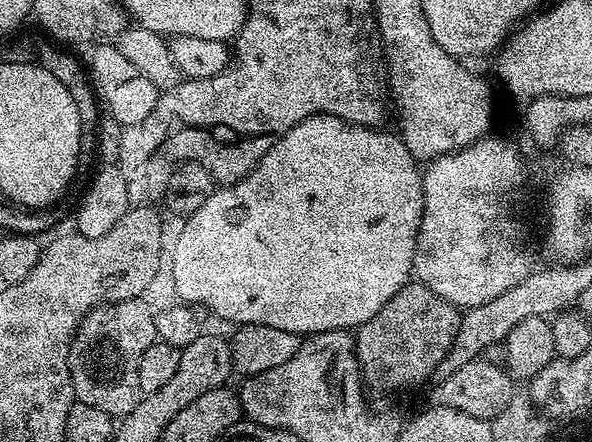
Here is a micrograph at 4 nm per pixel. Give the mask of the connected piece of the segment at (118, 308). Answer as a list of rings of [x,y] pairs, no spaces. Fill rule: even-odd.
[[[139,298],[108,302],[89,311],[75,329],[67,357],[76,399],[92,408],[101,408],[113,420],[133,412],[141,397],[137,368],[141,368],[145,348],[156,340],[155,314]]]

